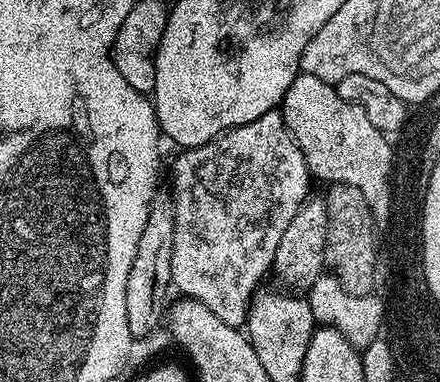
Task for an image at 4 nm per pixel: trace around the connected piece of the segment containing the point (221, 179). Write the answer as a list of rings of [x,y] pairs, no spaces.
[[[271,114],[260,115],[260,119],[229,129],[200,147],[182,149],[174,161],[173,288],[178,288],[182,297],[204,303],[204,307],[208,307],[208,311],[212,311],[212,315],[218,316],[223,323],[239,327],[245,326],[254,295],[265,282],[262,280],[266,273],[268,277],[274,268],[276,247],[280,247],[284,230],[312,193],[312,174],[309,169],[300,167],[296,139],[289,135],[270,137],[270,120]]]

